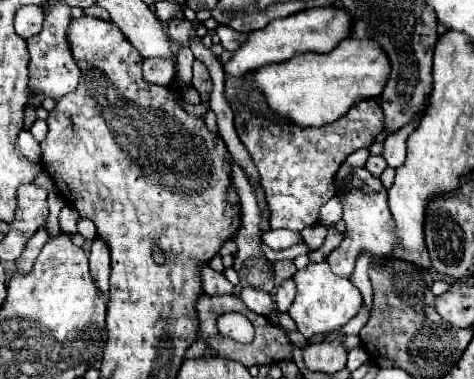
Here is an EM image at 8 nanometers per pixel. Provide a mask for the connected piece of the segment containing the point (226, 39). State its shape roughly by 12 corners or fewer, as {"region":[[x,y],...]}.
{"region":[[218,26],[224,50],[234,52],[248,38],[232,28]]}

